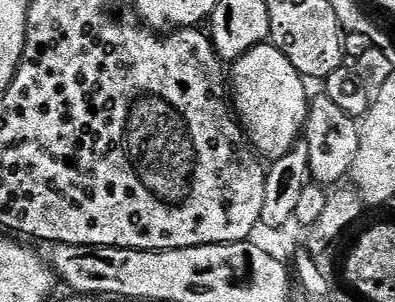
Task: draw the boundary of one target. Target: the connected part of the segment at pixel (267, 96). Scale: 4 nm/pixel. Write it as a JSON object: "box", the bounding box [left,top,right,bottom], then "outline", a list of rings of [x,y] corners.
{"box":[229,43,309,162],"outline":[[[270,43],[254,45],[230,66],[229,93],[233,98],[233,112],[260,158],[268,162],[281,159],[304,136],[309,108],[307,85],[293,63]]]}

